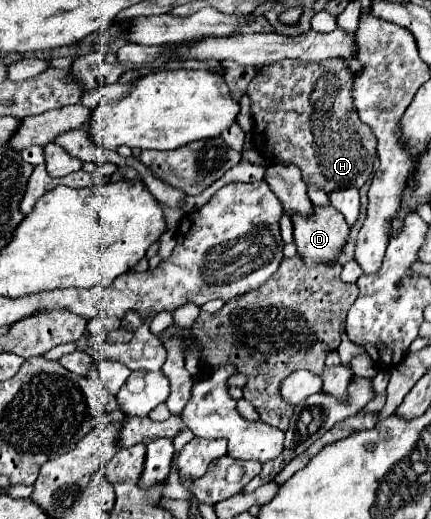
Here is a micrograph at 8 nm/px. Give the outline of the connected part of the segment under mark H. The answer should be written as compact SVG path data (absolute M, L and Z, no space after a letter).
M331 59L321 63L303 61L279 61L275 65L261 67L257 77L251 79L247 95L251 99L253 113L253 147L267 163L293 163L301 169L305 183L319 185L325 193L343 187L363 187L373 171L377 157L377 141L369 125L359 121L355 105L351 101L351 85L355 75L349 69L349 61Z

